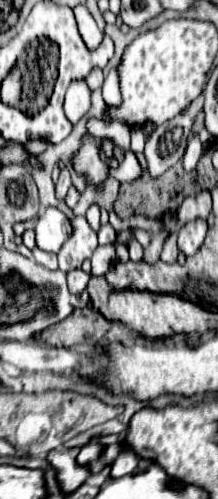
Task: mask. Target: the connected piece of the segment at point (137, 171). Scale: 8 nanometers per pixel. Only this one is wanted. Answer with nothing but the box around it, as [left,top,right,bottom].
[111,150,143,182]

